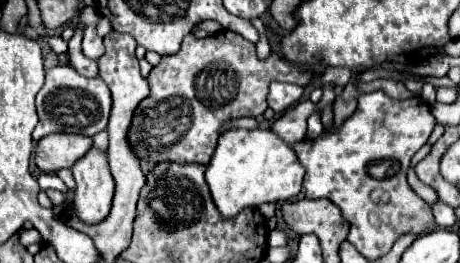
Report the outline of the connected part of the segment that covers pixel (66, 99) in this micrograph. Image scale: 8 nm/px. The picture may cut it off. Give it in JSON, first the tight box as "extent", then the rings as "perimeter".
{"extent":[32,65,112,141],"perimeter":[[[58,65],[46,71],[46,81],[36,97],[38,107],[38,125],[32,133],[34,141],[40,141],[44,135],[50,133],[80,133],[80,135],[96,135],[98,131],[106,129],[110,109],[112,109],[112,95],[108,85],[100,79],[80,77],[78,71],[70,65]]]}

